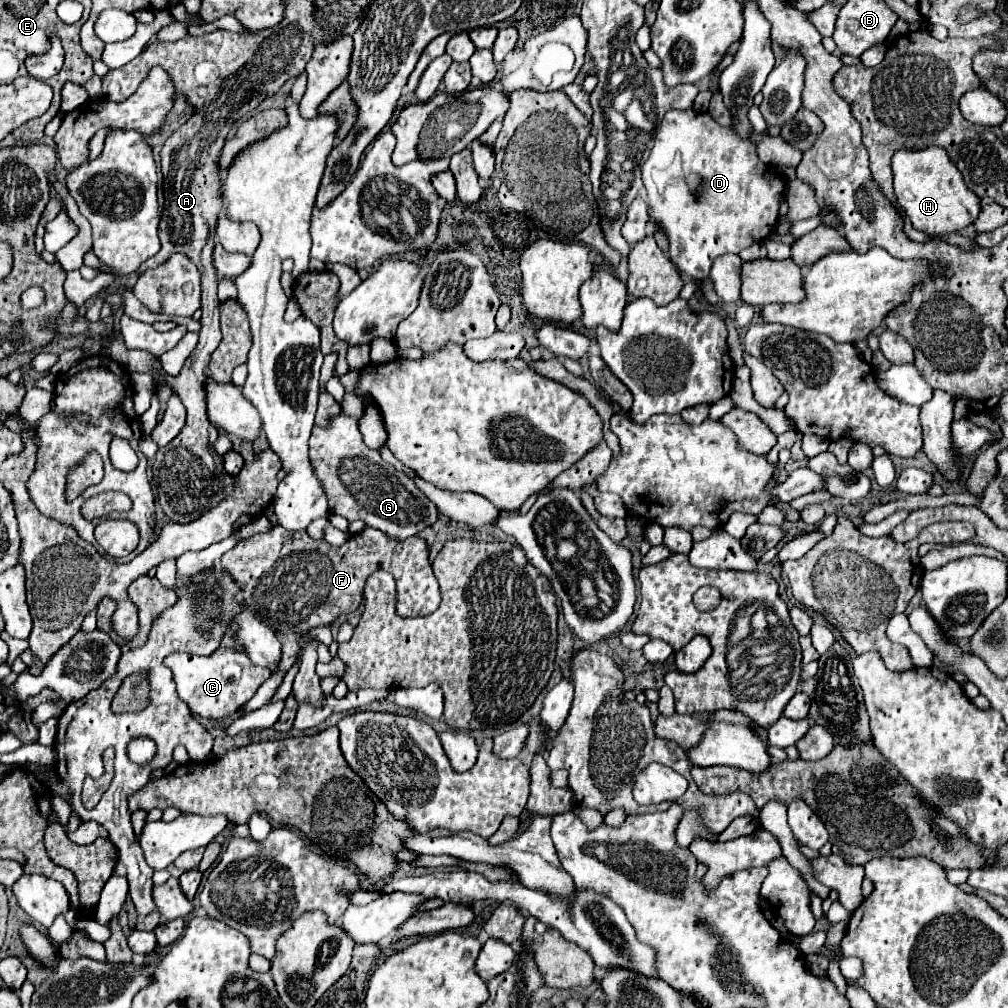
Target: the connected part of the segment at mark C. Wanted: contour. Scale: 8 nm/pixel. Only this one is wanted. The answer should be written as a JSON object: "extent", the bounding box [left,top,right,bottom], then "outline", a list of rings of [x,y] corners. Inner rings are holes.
{"extent":[166,648,272,718],"outline":[[[218,648],[210,656],[198,656],[188,652],[170,654],[166,658],[166,664],[174,670],[180,698],[190,706],[192,714],[202,718],[224,718],[238,712],[240,706],[248,702],[256,694],[260,684],[272,674],[270,668],[252,664],[244,650],[234,648]]]}

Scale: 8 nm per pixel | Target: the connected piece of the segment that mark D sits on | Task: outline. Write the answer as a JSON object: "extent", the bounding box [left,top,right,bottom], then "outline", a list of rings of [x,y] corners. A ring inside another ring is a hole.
{"extent":[642,110,786,280],"outline":[[[670,110],[660,122],[650,158],[642,168],[642,180],[650,202],[650,222],[668,236],[670,260],[696,280],[710,274],[714,258],[722,254],[740,254],[744,248],[766,240],[778,224],[778,210],[784,202],[786,178],[760,162],[752,142],[742,140],[734,128],[720,126],[708,112]]]}

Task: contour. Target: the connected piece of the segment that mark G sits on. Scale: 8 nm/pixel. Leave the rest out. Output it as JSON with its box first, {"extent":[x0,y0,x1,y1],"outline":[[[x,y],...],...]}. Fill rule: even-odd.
{"extent":[310,414,440,540],"outline":[[[340,414],[332,418],[326,430],[314,426],[310,438],[310,464],[328,498],[330,512],[344,516],[348,522],[362,520],[382,530],[388,538],[406,540],[432,526],[440,516],[436,504],[422,494],[410,476],[406,478],[404,472],[394,470],[390,464],[386,468],[380,452],[366,448],[356,418]],[[338,474],[346,474],[346,478],[338,478]]]}

